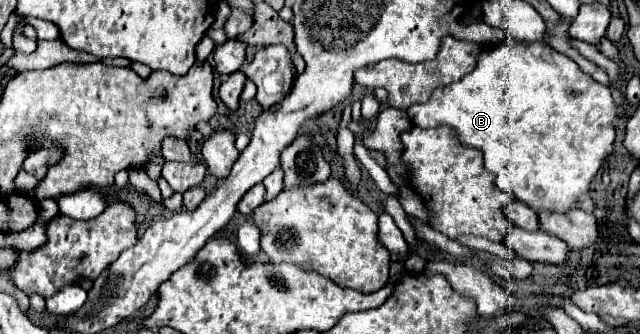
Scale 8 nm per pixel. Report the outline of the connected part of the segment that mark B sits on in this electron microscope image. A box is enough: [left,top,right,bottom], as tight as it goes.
[407,40,617,212]

